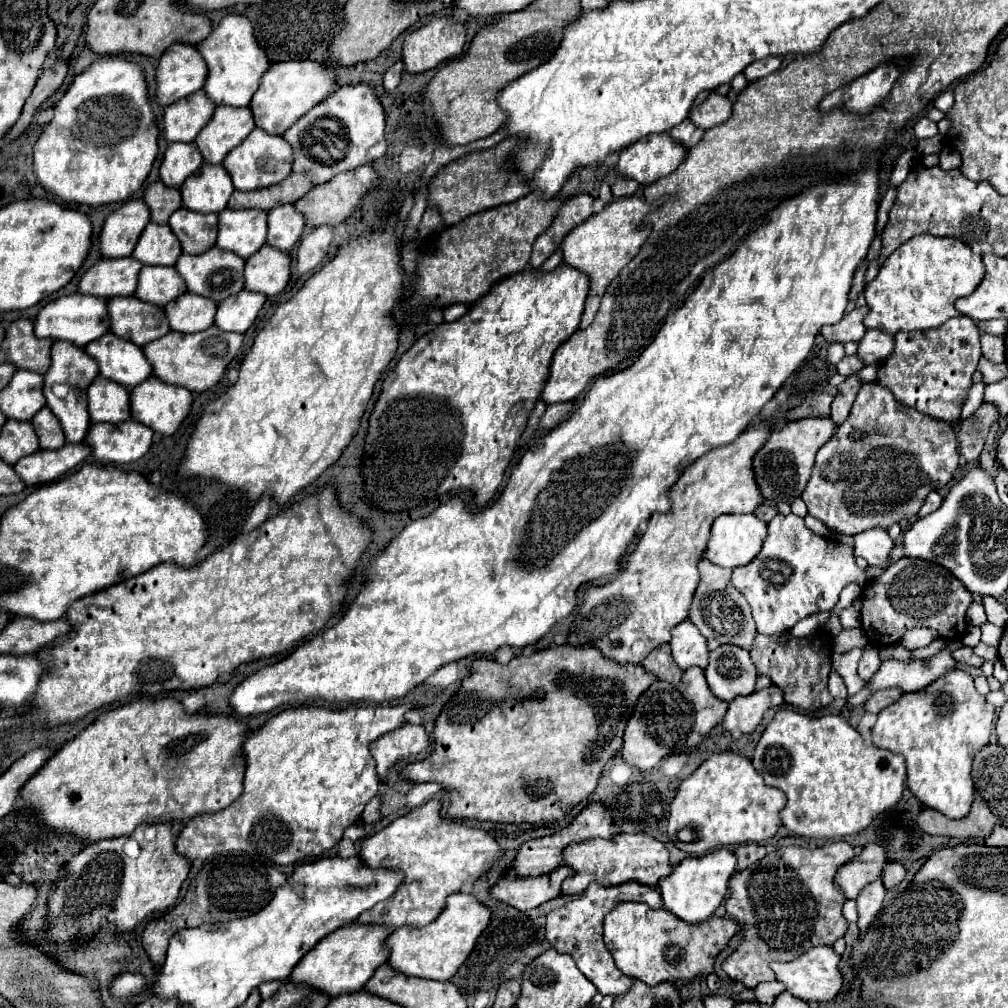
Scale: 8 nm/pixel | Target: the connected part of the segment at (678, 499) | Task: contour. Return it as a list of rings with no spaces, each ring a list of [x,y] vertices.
[[[758,422],[750,428],[746,428],[746,432],[742,432],[734,442],[710,450],[708,454],[698,458],[692,466],[686,468],[686,472],[682,474],[678,484],[670,490],[672,492],[670,494],[672,512],[654,514],[650,518],[650,524],[648,524],[646,532],[642,534],[636,550],[630,556],[626,556],[626,560],[618,572],[618,578],[614,578],[612,582],[608,582],[600,588],[592,586],[586,590],[584,602],[578,608],[578,616],[576,616],[576,630],[570,630],[570,634],[568,634],[568,642],[572,646],[590,644],[590,646],[596,646],[598,650],[602,650],[602,654],[606,658],[612,658],[620,664],[626,664],[626,662],[640,664],[656,646],[670,642],[670,630],[688,618],[690,604],[692,604],[694,592],[698,588],[698,582],[700,582],[698,562],[702,560],[702,554],[706,550],[710,528],[712,528],[712,522],[716,520],[716,516],[754,512],[766,500],[756,484],[752,460],[754,460],[756,452],[768,440],[770,432],[772,432],[772,424]]]

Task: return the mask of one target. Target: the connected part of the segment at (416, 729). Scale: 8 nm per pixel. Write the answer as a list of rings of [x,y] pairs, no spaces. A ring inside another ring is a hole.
[[[404,724],[402,728],[390,732],[388,736],[382,736],[376,742],[372,742],[370,752],[376,760],[380,778],[386,782],[386,776],[396,762],[416,756],[424,752],[428,746],[430,746],[430,736],[424,730],[424,726]]]

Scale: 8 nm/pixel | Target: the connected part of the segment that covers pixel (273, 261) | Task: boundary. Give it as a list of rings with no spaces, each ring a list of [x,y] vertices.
[[[264,244],[246,260],[246,290],[266,296],[280,294],[290,280],[290,264],[292,258],[286,252]]]

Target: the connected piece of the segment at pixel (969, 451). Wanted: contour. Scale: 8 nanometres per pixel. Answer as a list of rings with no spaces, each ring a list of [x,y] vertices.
[[[982,404],[982,408],[968,420],[962,422],[960,432],[958,432],[958,442],[960,442],[960,454],[966,458],[968,464],[976,462],[984,442],[986,442],[986,434],[992,426],[992,422],[1000,420],[998,410],[992,404]]]

